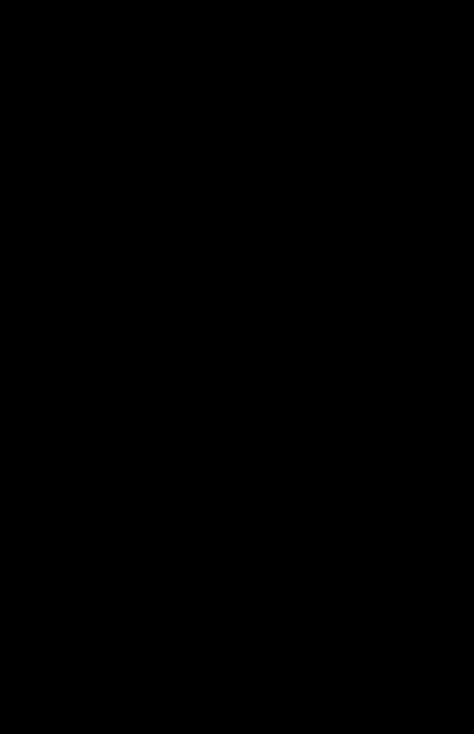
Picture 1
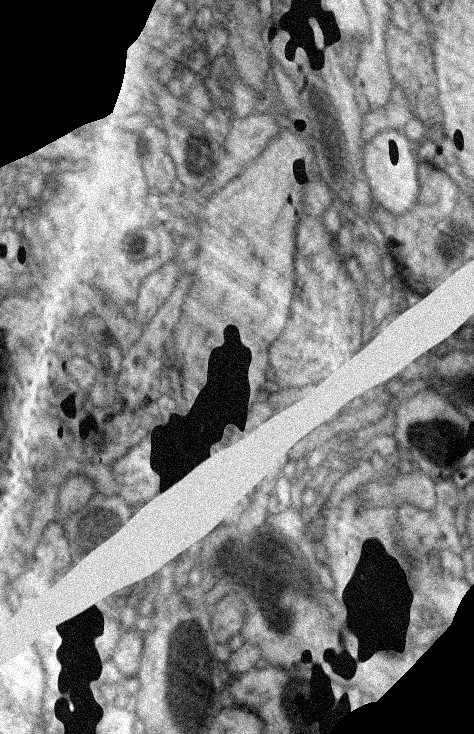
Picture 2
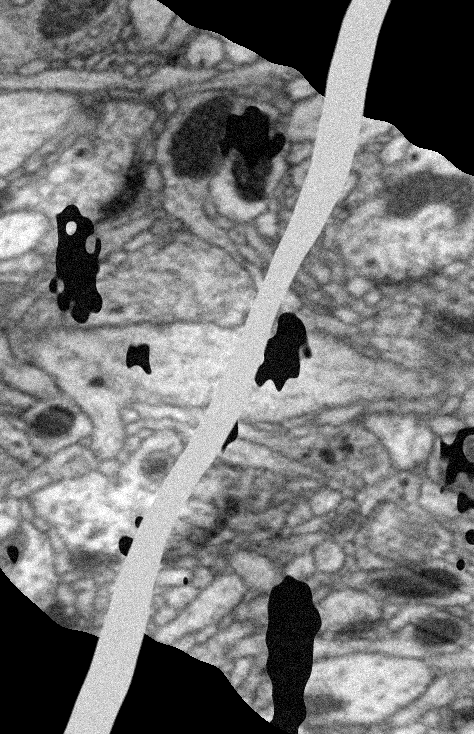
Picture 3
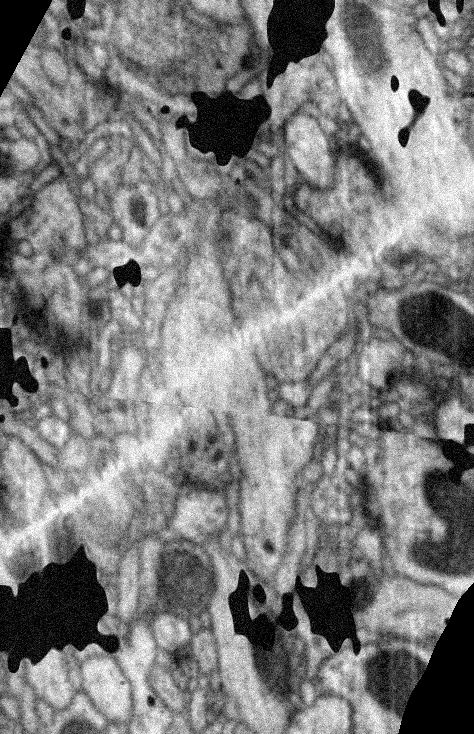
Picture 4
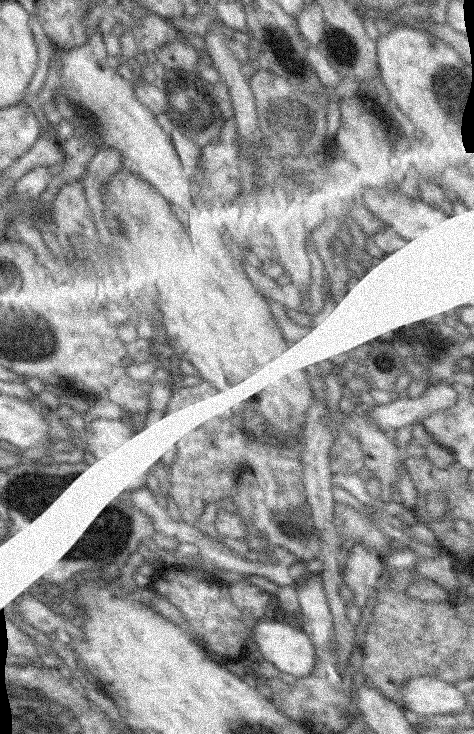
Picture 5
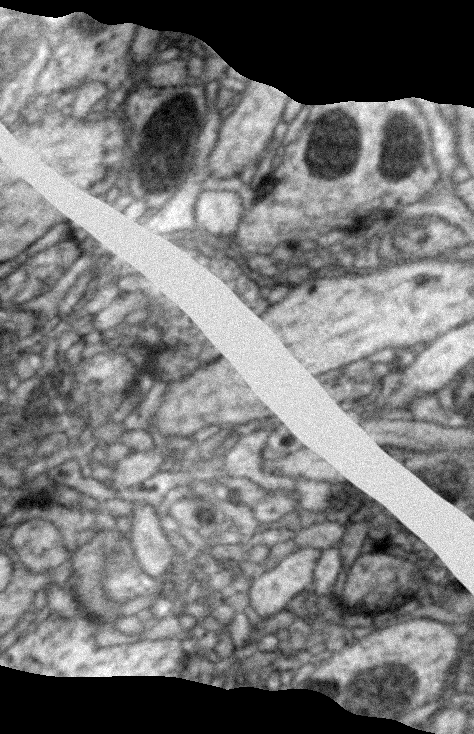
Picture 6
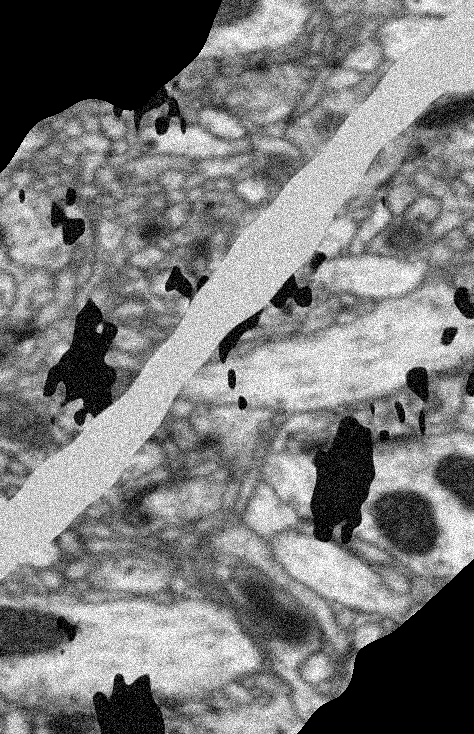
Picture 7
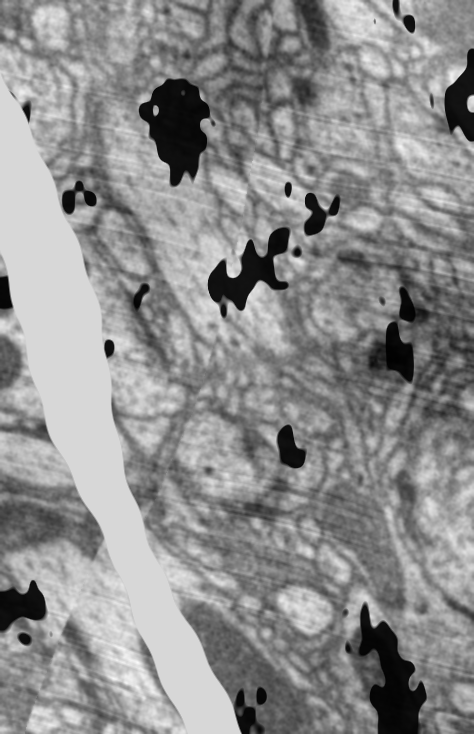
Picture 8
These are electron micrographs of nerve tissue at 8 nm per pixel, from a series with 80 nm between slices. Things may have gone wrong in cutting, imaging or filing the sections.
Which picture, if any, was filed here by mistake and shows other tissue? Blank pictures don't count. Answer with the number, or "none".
none

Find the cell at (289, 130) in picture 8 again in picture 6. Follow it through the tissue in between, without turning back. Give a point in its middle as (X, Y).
(427, 408)

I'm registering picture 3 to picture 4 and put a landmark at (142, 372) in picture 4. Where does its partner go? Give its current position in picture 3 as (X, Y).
(250, 439)

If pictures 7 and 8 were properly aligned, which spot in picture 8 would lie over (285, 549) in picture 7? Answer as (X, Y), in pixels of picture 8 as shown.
(50, 469)

